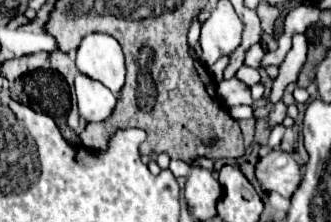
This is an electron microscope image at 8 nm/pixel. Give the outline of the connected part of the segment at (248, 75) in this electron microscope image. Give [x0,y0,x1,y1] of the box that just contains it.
[235,65,259,87]

